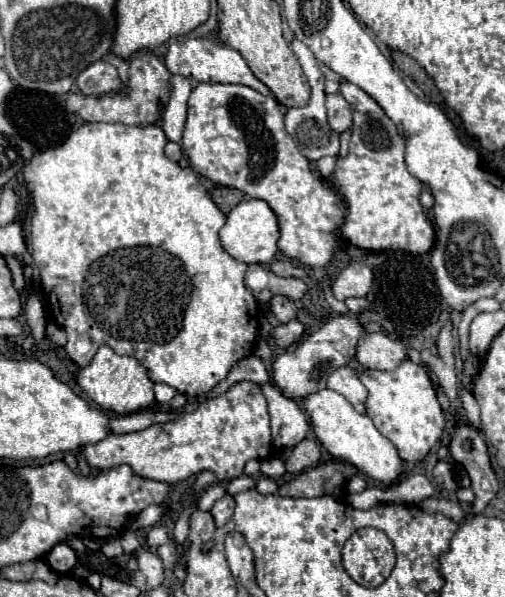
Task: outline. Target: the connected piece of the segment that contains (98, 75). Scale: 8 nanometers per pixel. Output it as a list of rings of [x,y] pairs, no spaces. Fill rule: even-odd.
[[[99,60],[99,62],[93,62],[91,66],[87,66],[79,74],[77,88],[79,88],[79,92],[89,94],[89,96],[103,96],[109,92],[117,92],[121,88],[121,80],[119,80],[115,66]]]

